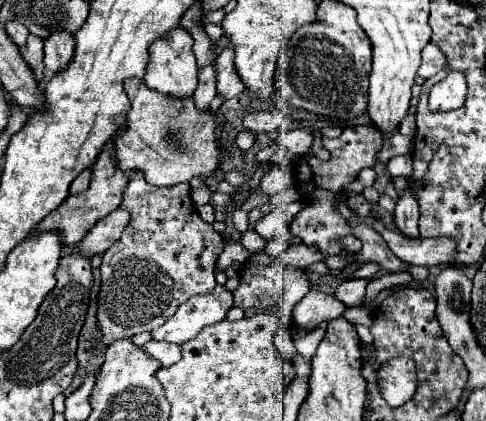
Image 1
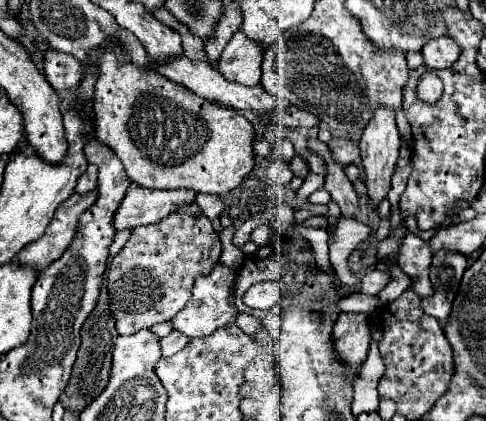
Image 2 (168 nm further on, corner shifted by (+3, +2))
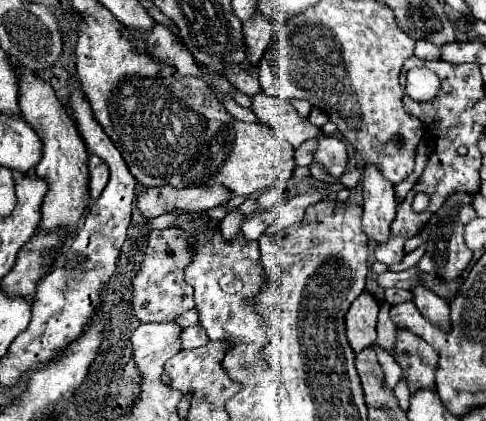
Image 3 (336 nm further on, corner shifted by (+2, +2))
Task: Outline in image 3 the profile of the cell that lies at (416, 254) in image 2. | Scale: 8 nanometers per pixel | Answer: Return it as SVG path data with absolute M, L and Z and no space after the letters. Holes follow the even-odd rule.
M416 287L412 293L416 297L416 307L422 311L422 315L426 315L426 319L430 319L430 323L442 323L442 327L450 327L450 307L446 299L440 299L426 287Z

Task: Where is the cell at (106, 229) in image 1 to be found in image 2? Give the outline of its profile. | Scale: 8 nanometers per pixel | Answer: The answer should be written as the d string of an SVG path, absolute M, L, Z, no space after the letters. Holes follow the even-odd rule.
M131 187L115 211L113 227L115 231L133 229L137 225L149 225L157 223L159 219L167 217L171 211L175 211L179 205L193 203L195 191L191 189L147 189L147 187Z

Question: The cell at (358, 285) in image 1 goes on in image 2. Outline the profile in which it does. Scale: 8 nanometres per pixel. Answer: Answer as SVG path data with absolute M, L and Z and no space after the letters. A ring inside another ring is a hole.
M373 269L373 271L361 275L359 281L361 281L361 283L359 283L359 289L349 289L349 293L377 295L377 293L385 287L385 283L389 281L389 277L387 277L387 273L383 273L383 271L379 271L379 269Z

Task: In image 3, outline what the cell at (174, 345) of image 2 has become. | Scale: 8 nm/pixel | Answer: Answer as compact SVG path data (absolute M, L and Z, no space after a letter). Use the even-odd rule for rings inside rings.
M200 325L184 329L180 339L182 339L182 349L196 349L196 347L202 347L202 345L206 345L210 341L206 331L202 331Z

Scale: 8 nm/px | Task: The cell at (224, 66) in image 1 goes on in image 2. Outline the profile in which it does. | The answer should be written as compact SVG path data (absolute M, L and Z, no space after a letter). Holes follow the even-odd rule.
M237 31L233 39L227 43L225 51L221 53L217 69L229 81L255 87L259 85L261 77L261 61L263 61L261 47L257 47L255 41L249 41L241 31Z

